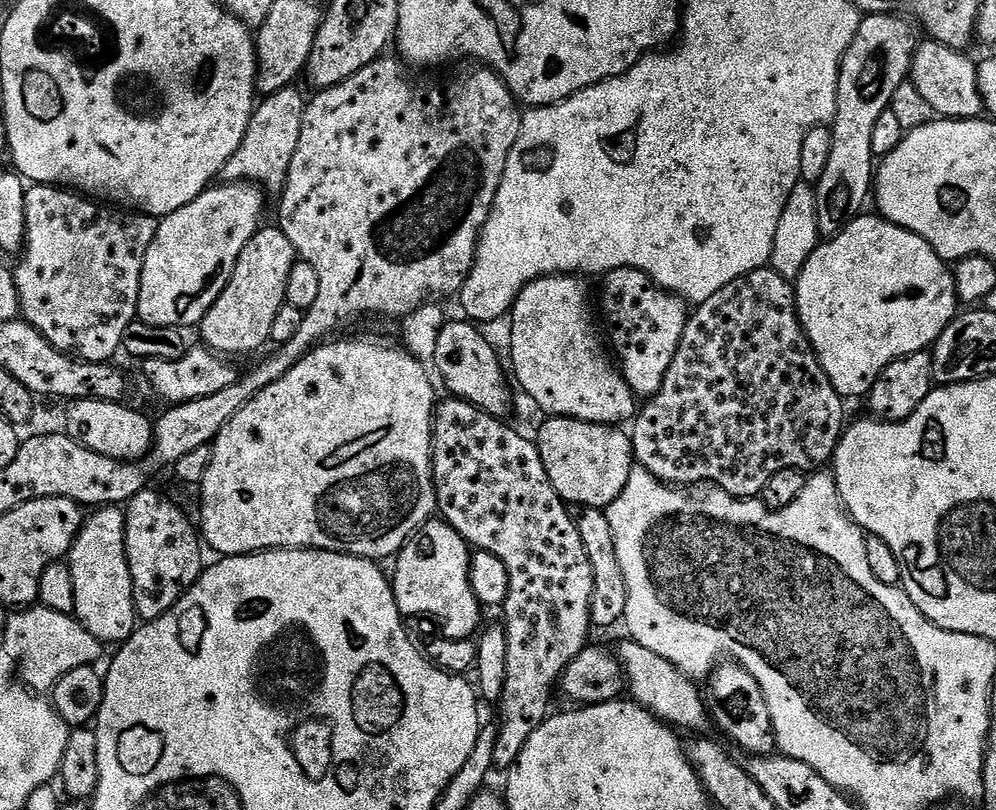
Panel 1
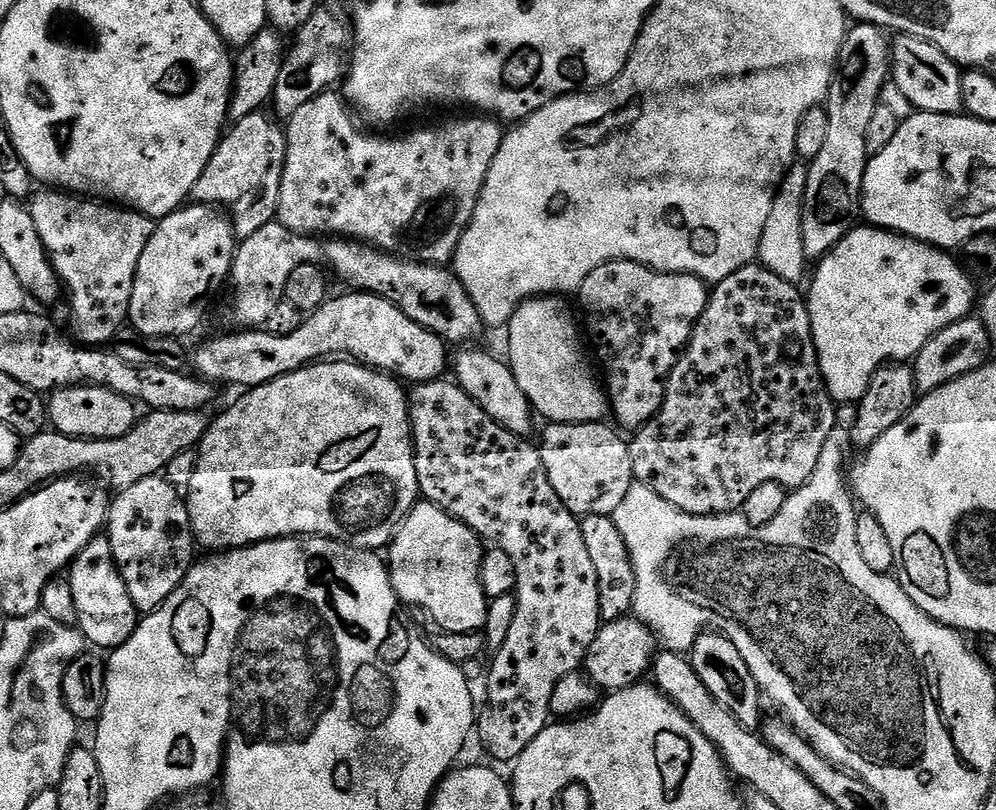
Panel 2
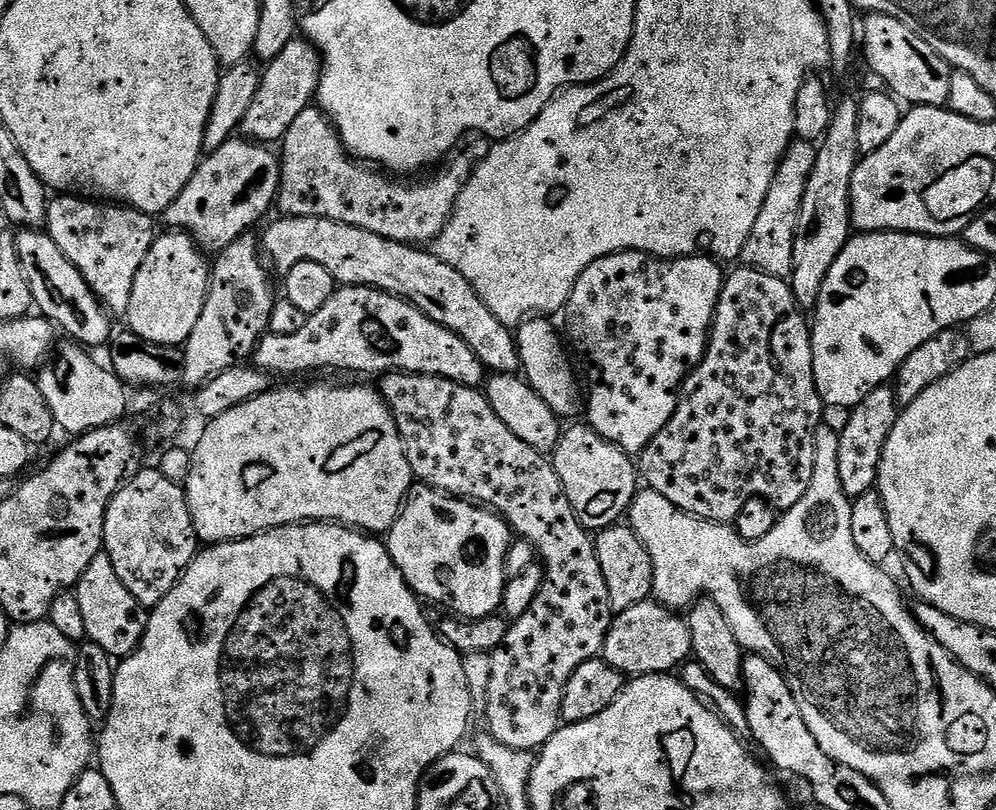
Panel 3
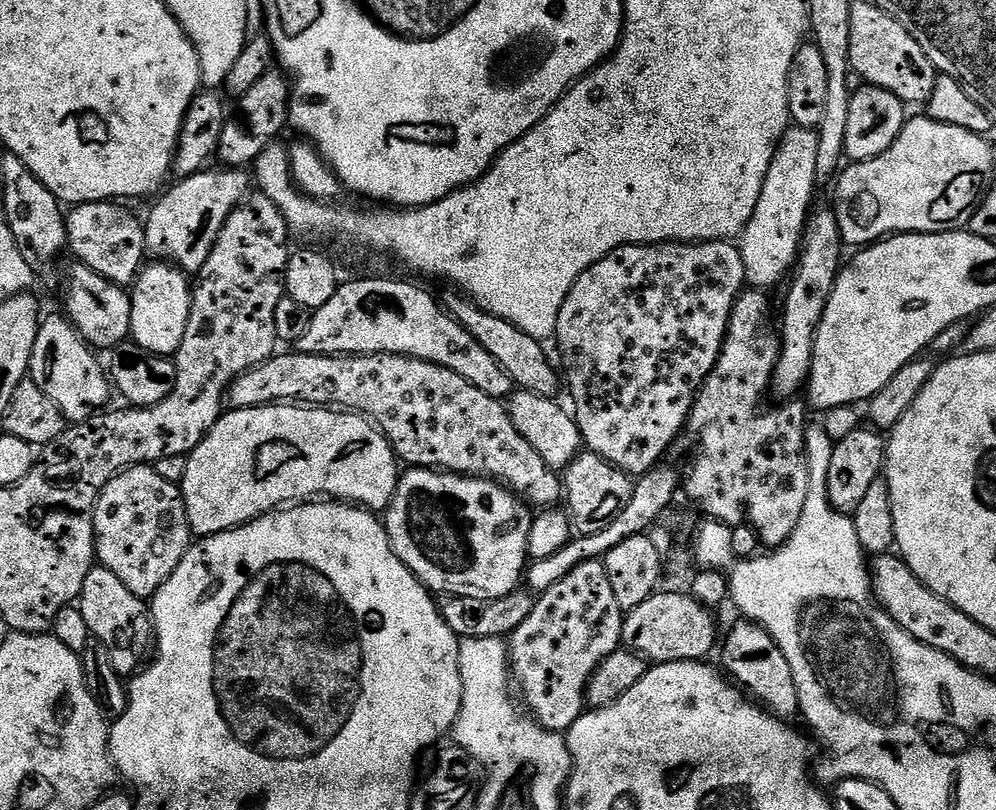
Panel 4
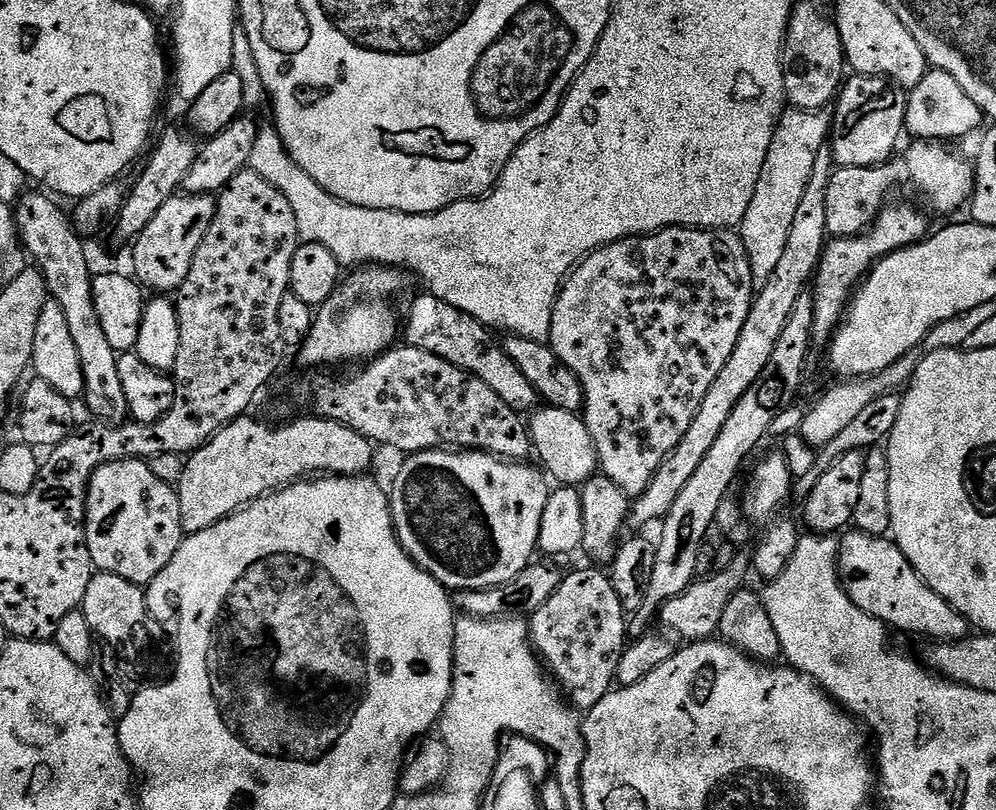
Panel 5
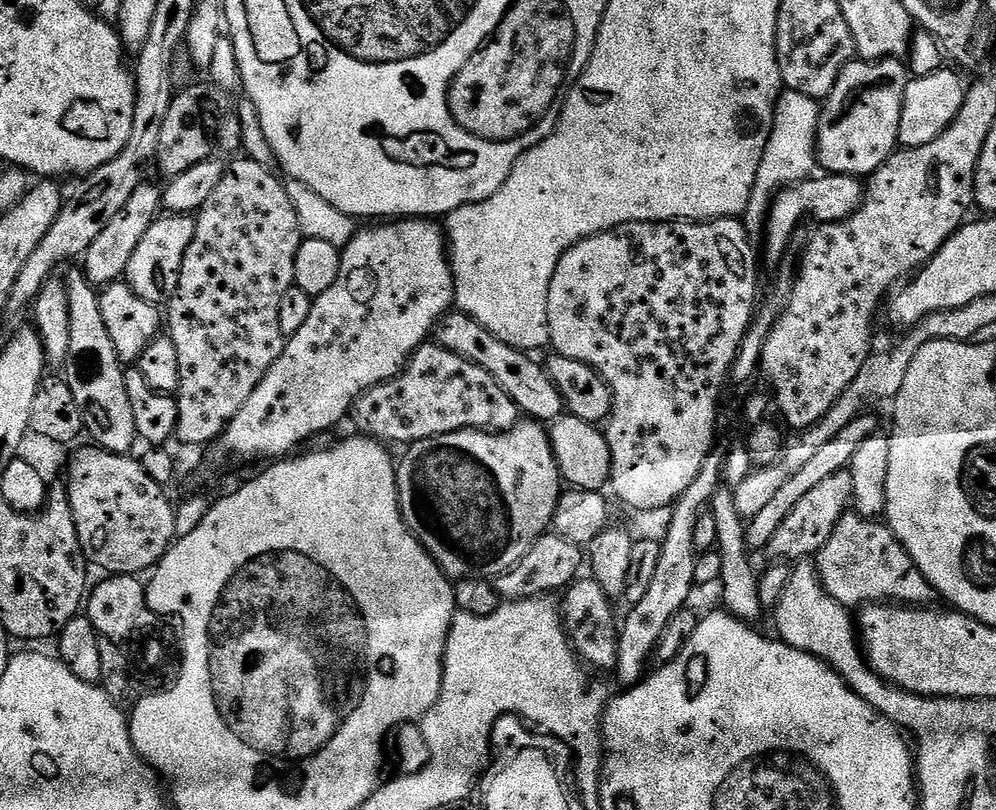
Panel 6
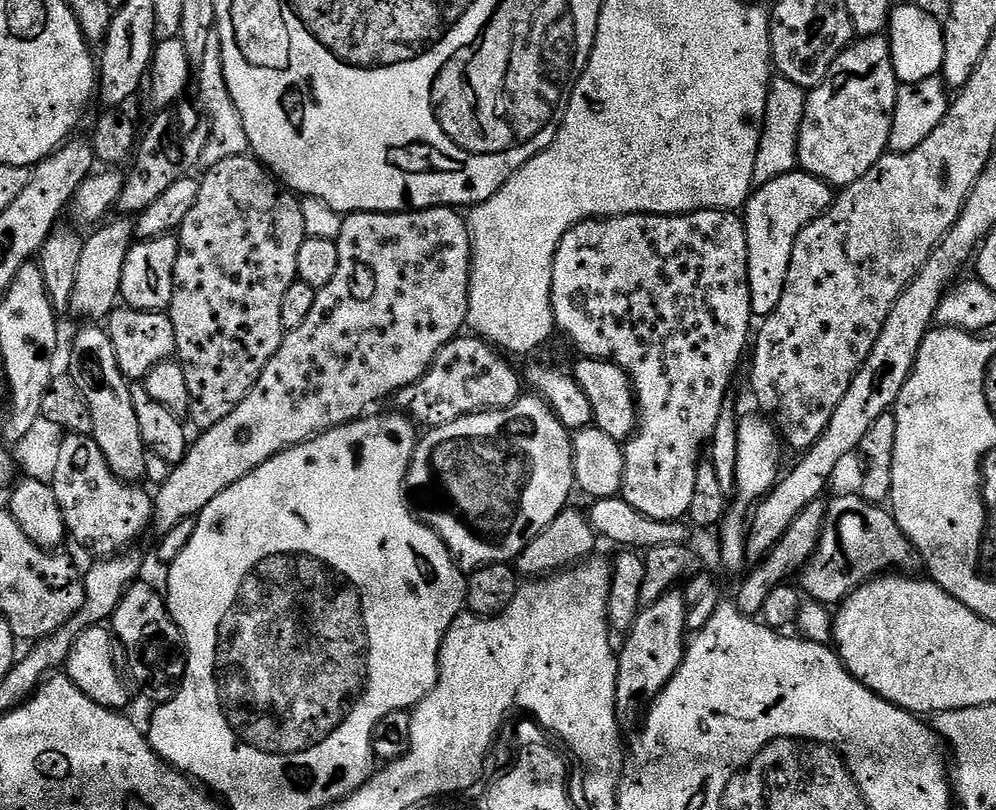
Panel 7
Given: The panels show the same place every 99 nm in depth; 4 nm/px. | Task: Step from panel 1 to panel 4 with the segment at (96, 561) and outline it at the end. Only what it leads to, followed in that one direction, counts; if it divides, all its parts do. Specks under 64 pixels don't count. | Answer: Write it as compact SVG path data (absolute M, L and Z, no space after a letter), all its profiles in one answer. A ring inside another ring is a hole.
M93 566L90 574L86 574L86 586L82 586L78 607L82 618L86 618L86 626L93 637L96 636L105 653L112 656L111 667L128 668L140 659L145 659L143 651L145 642L153 642L154 625L150 615L150 608L141 597L130 594L126 586L115 574L110 574L102 566Z

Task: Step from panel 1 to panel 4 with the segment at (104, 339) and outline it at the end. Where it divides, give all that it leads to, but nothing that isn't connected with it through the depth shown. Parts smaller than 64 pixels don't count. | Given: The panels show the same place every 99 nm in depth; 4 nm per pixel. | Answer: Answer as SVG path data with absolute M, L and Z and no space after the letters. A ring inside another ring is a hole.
M116 202L78 204L66 216L68 248L76 255L75 259L102 274L102 278L121 286L131 285L135 281L146 260L144 225L141 217L136 217L128 208L131 207Z

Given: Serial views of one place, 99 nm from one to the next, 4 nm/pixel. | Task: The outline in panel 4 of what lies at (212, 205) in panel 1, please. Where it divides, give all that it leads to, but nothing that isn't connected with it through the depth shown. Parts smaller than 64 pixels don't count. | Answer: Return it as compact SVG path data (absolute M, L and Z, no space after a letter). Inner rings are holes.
M152 262L141 271L130 288L132 313L131 339L138 346L159 356L175 357L182 346L182 334L186 334L186 322L190 318L193 285L179 268L167 262Z

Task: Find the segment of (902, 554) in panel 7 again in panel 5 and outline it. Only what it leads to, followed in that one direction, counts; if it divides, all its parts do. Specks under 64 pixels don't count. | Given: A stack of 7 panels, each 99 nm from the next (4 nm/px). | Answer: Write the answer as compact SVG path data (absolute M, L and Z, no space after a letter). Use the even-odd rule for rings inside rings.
M845 531L838 544L838 567L840 582L850 602L854 602L858 610L866 610L870 618L881 620L889 629L929 636L932 642L962 640L969 635L967 618L958 614L958 610L954 610L954 606L950 606L942 594L935 592L921 578L896 541L888 536Z

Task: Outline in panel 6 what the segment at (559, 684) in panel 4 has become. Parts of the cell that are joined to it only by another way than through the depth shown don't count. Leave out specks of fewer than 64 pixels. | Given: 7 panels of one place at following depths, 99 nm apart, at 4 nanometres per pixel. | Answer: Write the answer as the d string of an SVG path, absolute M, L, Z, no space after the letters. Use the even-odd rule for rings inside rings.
M580 578L569 584L563 596L562 623L572 651L589 669L597 668L600 672L611 673L616 667L620 641L618 616L616 620L616 612L612 609L613 597L608 596L602 586L598 586L598 582L591 578Z

